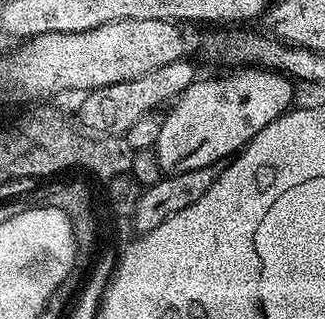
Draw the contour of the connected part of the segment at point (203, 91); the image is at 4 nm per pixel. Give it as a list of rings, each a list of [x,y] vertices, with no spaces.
[[[257,66],[233,72],[236,73],[220,80],[195,79],[169,105],[167,116],[161,117],[160,138],[152,149],[163,173],[175,176],[229,161],[264,126],[280,118],[283,112],[289,112],[295,103],[296,84],[291,77]]]

